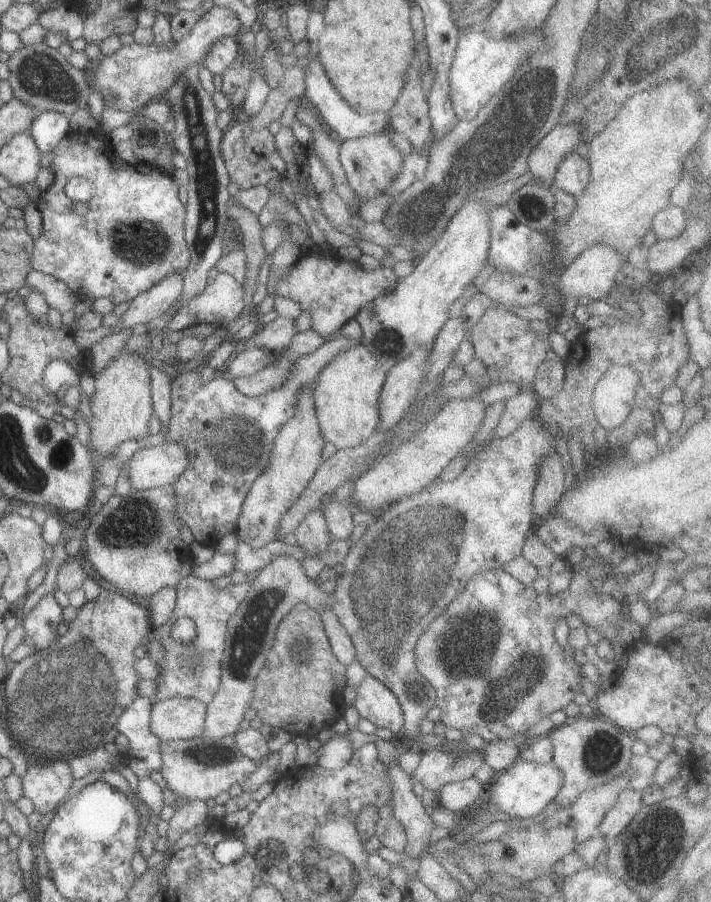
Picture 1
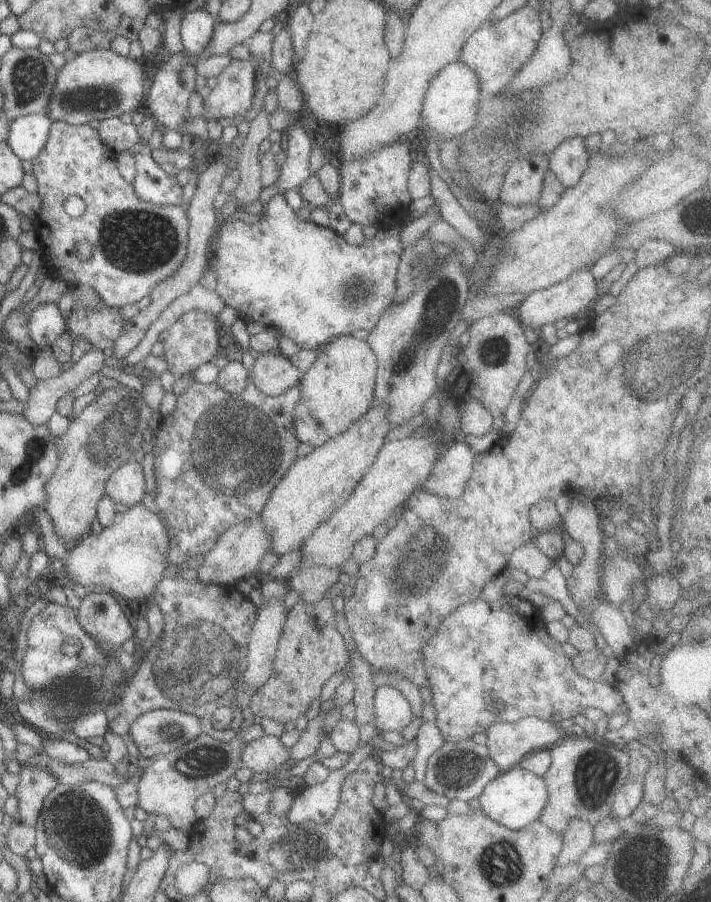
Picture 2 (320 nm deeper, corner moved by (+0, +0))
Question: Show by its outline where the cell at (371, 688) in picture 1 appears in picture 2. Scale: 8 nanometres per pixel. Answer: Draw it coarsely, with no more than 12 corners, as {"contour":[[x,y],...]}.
{"contour":[[378,686],[372,696],[380,731],[400,732],[413,718],[401,692]]}

